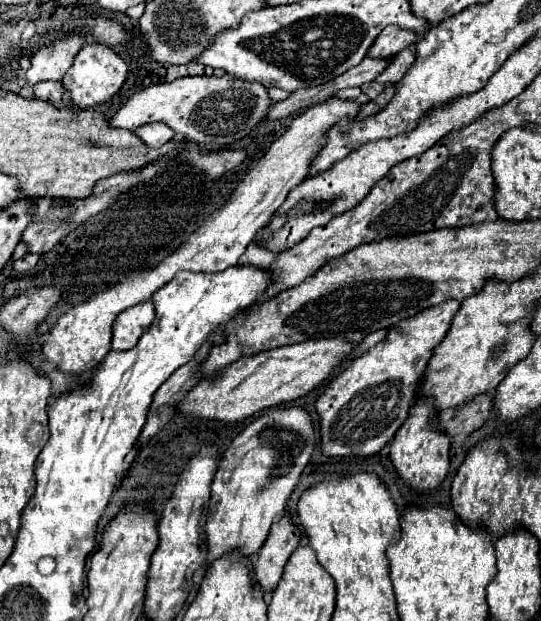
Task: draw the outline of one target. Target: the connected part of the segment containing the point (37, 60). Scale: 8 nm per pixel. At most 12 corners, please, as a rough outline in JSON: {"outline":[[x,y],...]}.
{"outline":[[65,38],[33,54],[27,82],[61,80],[81,48]]}

